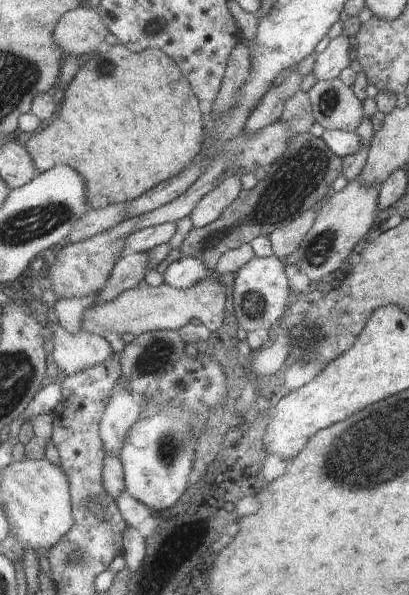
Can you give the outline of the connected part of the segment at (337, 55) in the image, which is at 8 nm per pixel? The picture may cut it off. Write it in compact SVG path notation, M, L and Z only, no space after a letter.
M344 33L330 41L315 61L313 73L317 82L339 79L343 70L351 65L351 39Z

